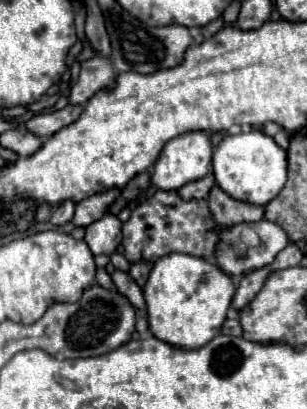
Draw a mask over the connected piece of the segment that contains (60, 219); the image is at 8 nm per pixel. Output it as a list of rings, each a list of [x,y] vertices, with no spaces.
[[[65,200],[65,202],[51,214],[51,224],[55,224],[55,226],[67,224],[67,222],[73,218],[73,210],[75,210],[75,204],[73,204],[71,200]]]

